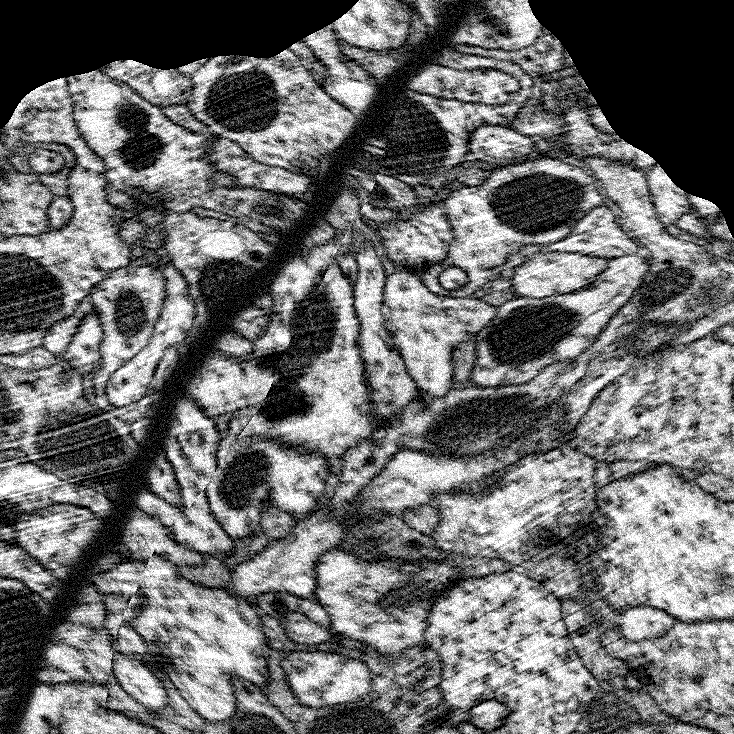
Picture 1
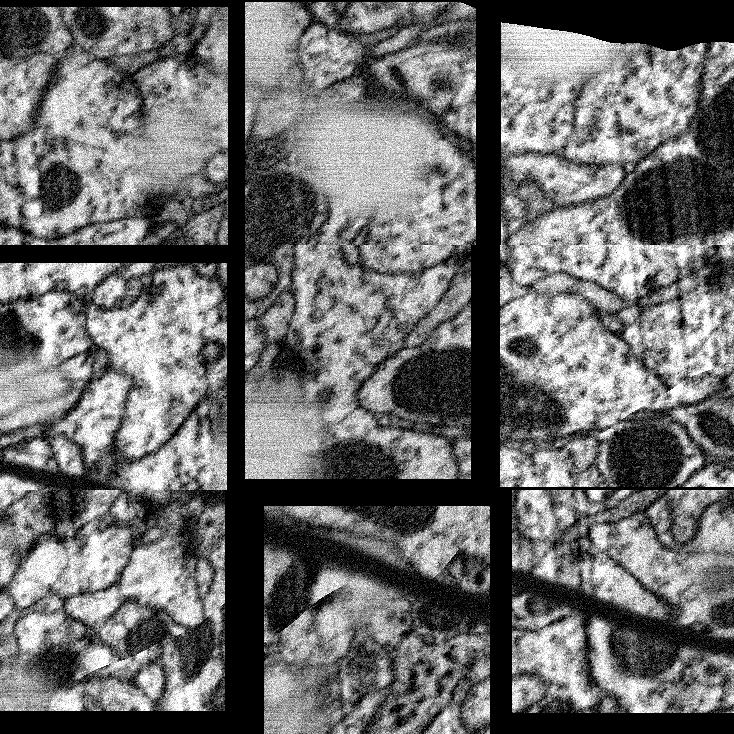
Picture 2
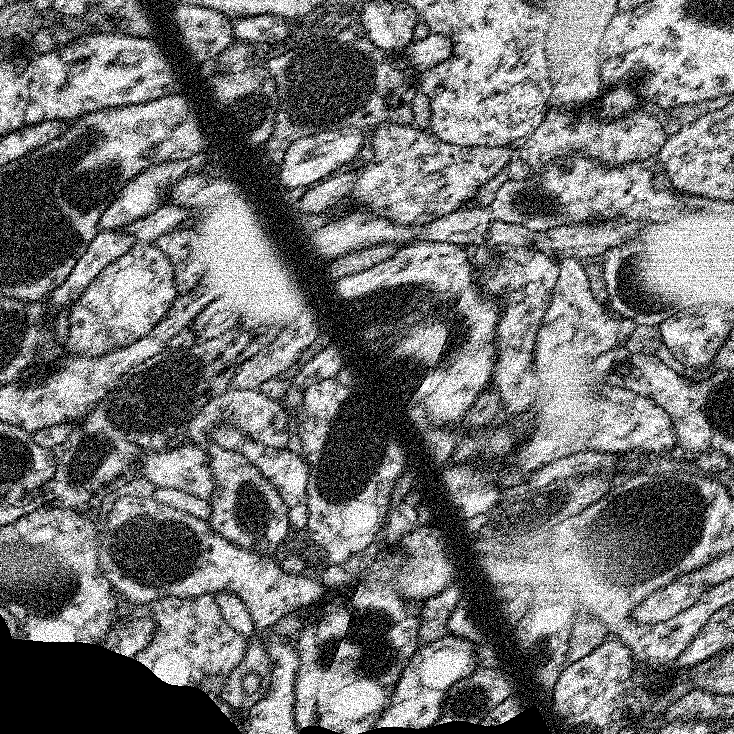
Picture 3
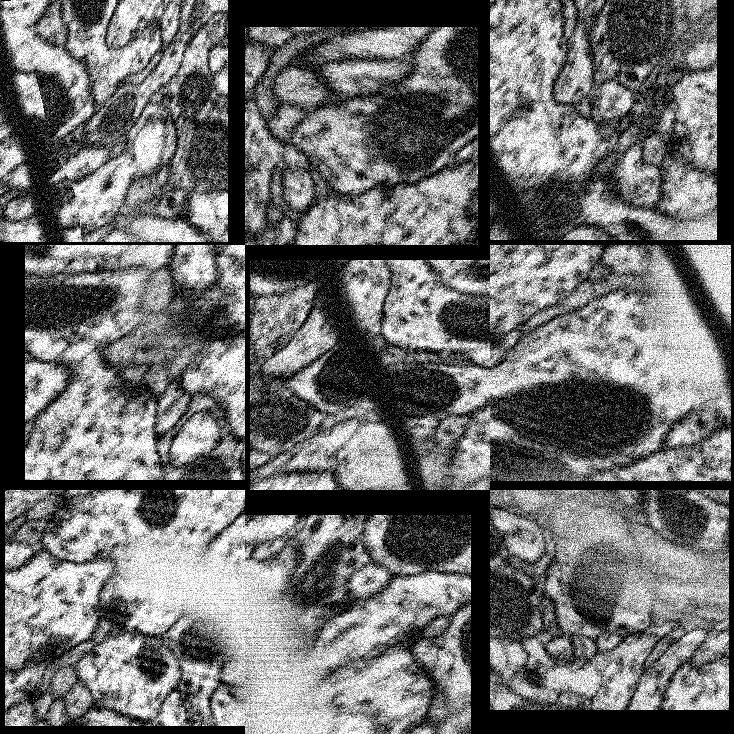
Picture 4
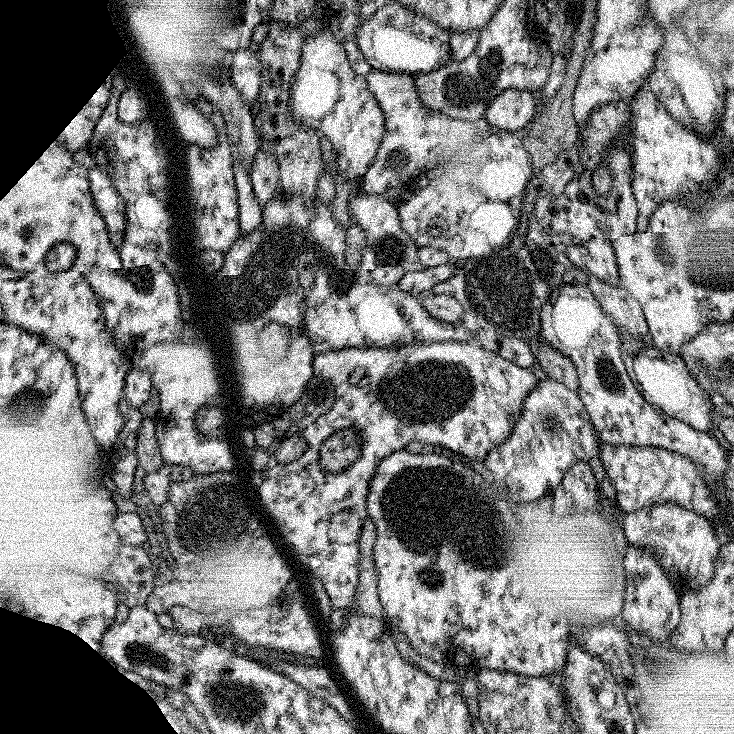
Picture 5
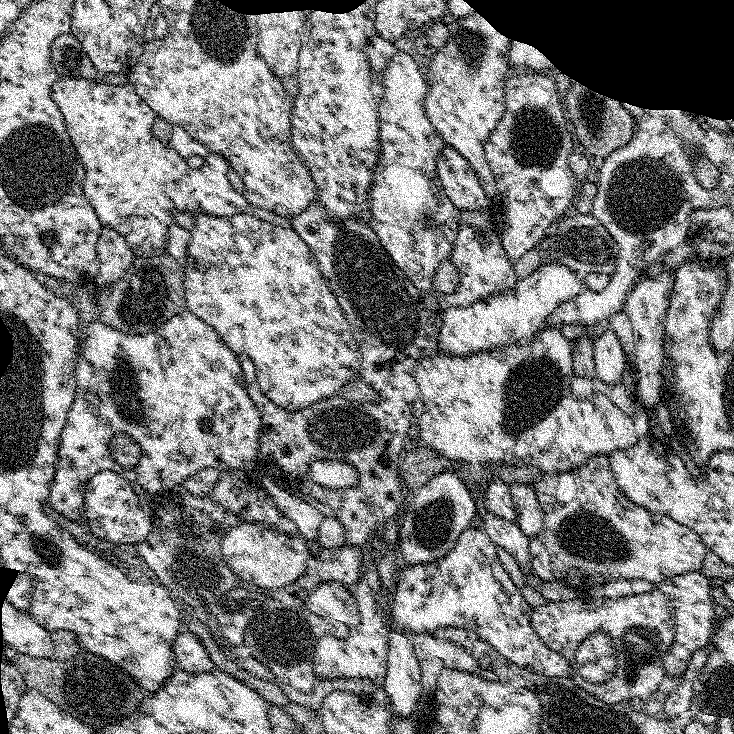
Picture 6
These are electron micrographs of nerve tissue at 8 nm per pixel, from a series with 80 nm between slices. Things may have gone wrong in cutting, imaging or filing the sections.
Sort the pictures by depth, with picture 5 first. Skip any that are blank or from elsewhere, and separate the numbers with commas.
5, 2, 4, 3, 1, 6

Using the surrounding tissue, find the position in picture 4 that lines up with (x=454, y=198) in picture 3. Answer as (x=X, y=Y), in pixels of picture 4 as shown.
(x=70, y=413)

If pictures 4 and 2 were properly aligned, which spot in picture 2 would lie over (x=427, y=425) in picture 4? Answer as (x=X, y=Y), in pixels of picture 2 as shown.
(x=442, y=341)

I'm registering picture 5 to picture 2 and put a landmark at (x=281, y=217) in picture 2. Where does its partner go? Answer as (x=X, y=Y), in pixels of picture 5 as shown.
(x=209, y=526)

